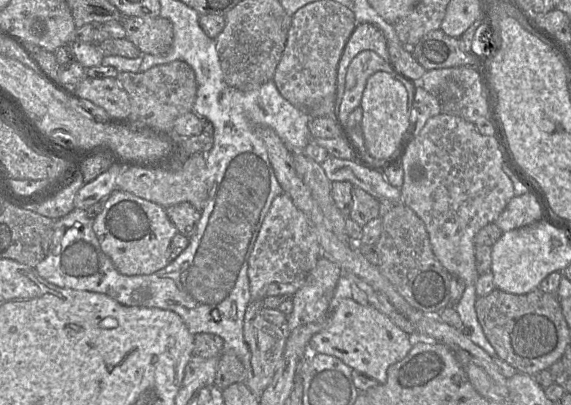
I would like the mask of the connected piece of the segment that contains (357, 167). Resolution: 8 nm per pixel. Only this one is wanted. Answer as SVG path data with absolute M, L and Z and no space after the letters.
M329 155L321 166L331 182L348 181L378 200L387 199L394 203L401 203L400 188L392 186L383 173L367 169L353 158L345 160Z

